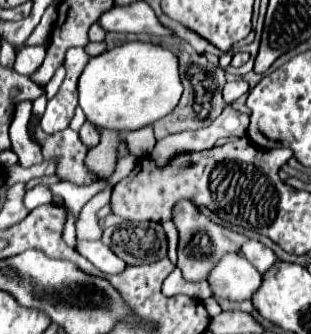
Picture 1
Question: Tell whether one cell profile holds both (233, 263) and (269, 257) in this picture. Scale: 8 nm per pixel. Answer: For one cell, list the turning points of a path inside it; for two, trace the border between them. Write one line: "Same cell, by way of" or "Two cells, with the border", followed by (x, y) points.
Two cells, with the border (238, 253), (241, 256), (243, 256), (243, 258), (246, 258), (249, 262), (251, 262), (251, 264), (255, 266), (255, 268), (262, 275)

